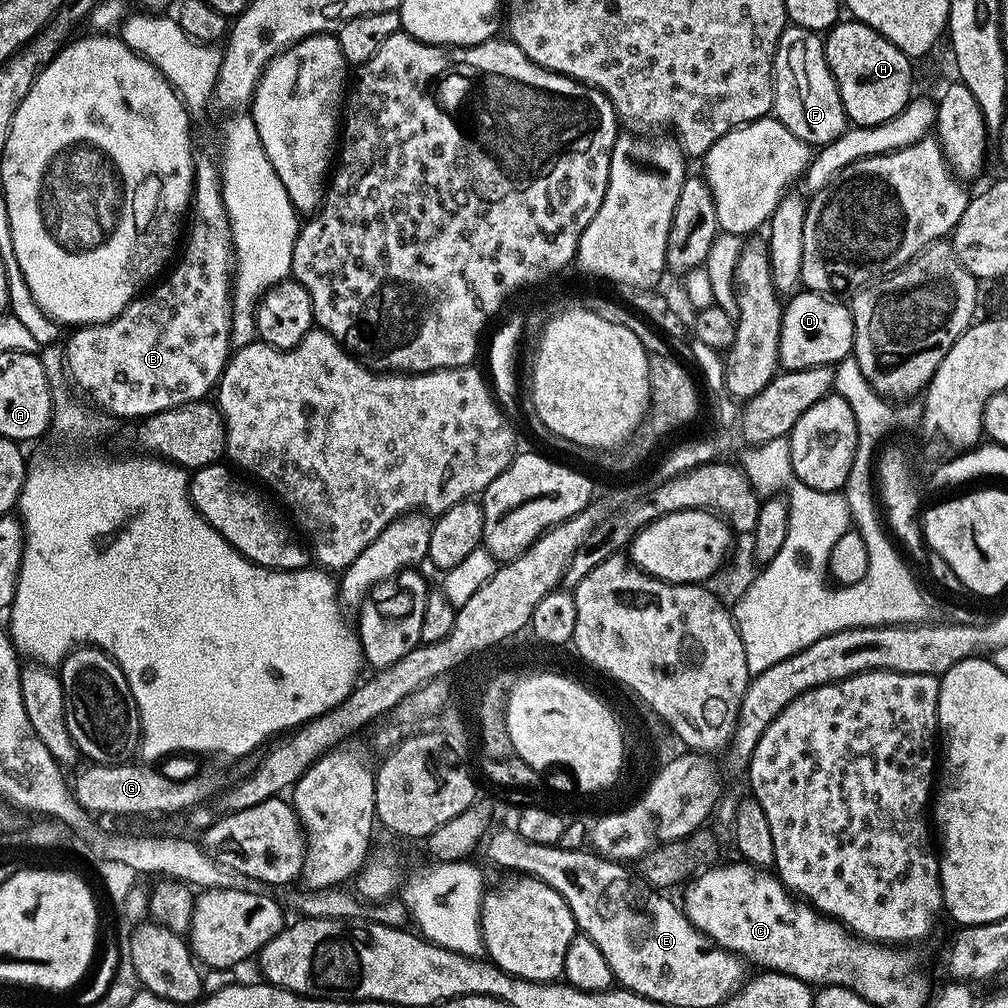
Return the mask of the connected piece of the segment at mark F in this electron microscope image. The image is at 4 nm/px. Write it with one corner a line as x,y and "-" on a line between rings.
795,26
785,27
784,32
780,35
780,41
774,54
772,83
775,85
775,107
777,109
784,108
785,114
783,113
782,119
786,127
795,136
802,138
810,146
823,146
844,133
846,117
842,106
842,98
835,80
832,79
832,71
828,69
828,63
824,60
824,41
817,33

